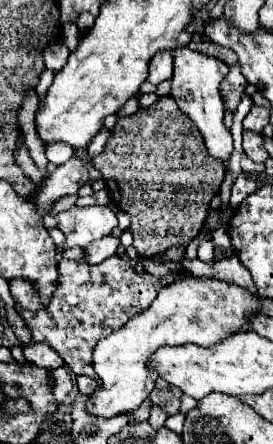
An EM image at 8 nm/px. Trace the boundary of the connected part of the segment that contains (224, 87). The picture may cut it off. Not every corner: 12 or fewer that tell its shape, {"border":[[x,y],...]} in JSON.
{"border":[[239,64],[231,66],[221,84],[225,110],[235,112],[247,92]]}

